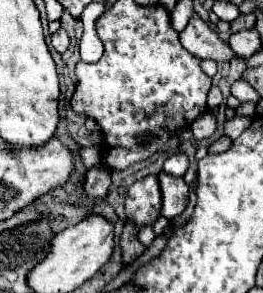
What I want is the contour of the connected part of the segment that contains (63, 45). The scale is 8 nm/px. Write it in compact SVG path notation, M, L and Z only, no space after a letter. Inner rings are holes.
M59 28L59 32L55 32L55 34L51 36L51 44L53 44L53 48L55 48L57 52L61 52L61 54L69 48L69 36L67 36L65 28Z

